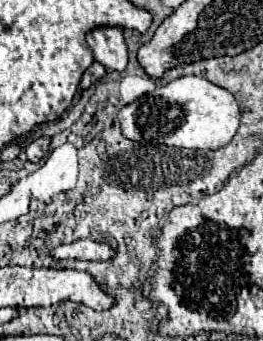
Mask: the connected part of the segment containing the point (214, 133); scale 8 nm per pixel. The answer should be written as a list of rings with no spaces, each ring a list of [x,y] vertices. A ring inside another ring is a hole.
[[[184,76],[184,78],[172,80],[172,82],[156,88],[154,92],[148,92],[142,98],[126,104],[118,112],[118,120],[122,124],[122,134],[134,142],[166,144],[166,146],[188,148],[188,150],[218,150],[234,138],[238,124],[240,124],[240,108],[238,108],[236,98],[228,90],[212,84],[206,78]]]

